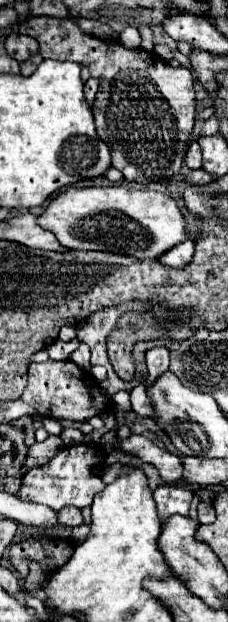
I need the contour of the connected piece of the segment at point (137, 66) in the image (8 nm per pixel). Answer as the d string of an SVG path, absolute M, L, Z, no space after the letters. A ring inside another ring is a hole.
M29 18L19 26L19 34L27 34L39 42L39 52L31 56L27 62L21 64L21 74L31 76L37 66L51 58L51 60L71 60L75 64L85 64L93 78L101 80L95 104L93 104L93 116L99 138L107 142L111 150L111 166L115 166L127 182L147 186L151 182L165 180L173 174L181 172L189 134L195 124L195 90L193 90L193 76L187 68L179 66L173 68L165 60L161 60L155 52L147 52L141 48L125 48L117 38L101 40L97 36L91 36L83 32L77 24L77 20L71 18Z

